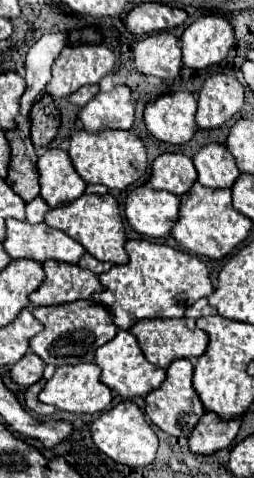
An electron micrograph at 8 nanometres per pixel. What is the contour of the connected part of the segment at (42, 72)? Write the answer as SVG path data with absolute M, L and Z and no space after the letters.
M45 33L41 39L37 39L25 61L25 71L27 71L27 89L21 97L21 115L29 115L29 109L37 97L43 95L45 85L51 79L51 63L55 57L61 53L63 47L67 47L67 33Z

